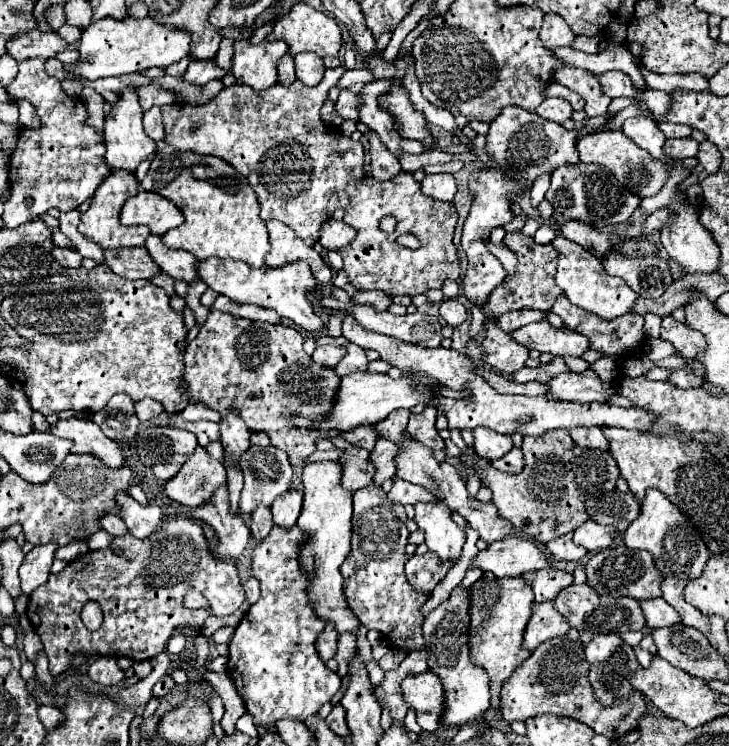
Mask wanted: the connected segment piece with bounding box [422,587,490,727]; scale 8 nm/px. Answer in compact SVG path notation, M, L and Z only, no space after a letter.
M456 587L450 597L432 609L424 619L424 641L426 641L426 657L428 667L434 671L442 683L446 683L446 711L442 715L442 723L446 727L462 727L462 725L478 725L474 719L480 713L486 713L490 707L490 689L488 675L484 669L470 661L468 649L468 609L470 609L470 587Z

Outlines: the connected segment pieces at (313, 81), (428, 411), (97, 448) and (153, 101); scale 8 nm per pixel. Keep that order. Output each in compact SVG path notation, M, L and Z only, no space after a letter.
M298 53L296 57L296 77L308 85L308 87L314 87L322 81L324 77L324 63L320 57L316 57L316 53Z
M428 405L422 413L410 417L408 431L412 435L416 435L416 439L420 443L424 443L426 447L430 447L434 451L436 459L444 461L446 459L446 445L444 445L444 439L438 435L434 423L436 423L436 407Z
M76 417L56 421L52 425L52 433L72 441L70 453L94 453L112 469L118 469L126 463L122 449L112 439L108 439L94 421L82 421Z
M150 83L144 87L138 87L138 97L140 97L140 105L144 111L148 111L154 105L172 105L176 103L176 93L172 89L166 89L158 83Z

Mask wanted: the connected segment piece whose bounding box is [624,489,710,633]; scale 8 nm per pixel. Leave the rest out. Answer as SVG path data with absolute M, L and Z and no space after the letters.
M648 489L648 493L644 495L644 501L640 501L640 515L626 529L624 543L626 543L626 547L646 549L654 555L656 567L664 575L664 583L662 583L664 595L662 597L682 615L682 623L706 633L708 617L702 615L692 605L684 603L682 591L690 579L700 577L710 553L708 553L708 547L702 541L698 529L684 517L684 513L680 513L680 509L676 509L676 505L672 505L672 501L668 501L668 497L664 497L664 493L660 493L658 489Z

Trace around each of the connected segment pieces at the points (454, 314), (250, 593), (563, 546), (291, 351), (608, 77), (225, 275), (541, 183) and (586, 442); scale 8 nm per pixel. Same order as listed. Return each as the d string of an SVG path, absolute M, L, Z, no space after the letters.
M446 299L440 303L440 317L450 327L458 327L468 319L468 309L458 299Z
M248 579L246 583L244 583L244 589L246 589L246 599L250 601L250 603L256 603L258 601L258 597L260 597L260 583L258 583L258 579Z
M572 533L562 535L562 537L558 537L558 539L552 539L552 541L548 543L548 549L550 549L550 553L552 553L558 561L580 561L580 559L584 559L584 555L588 553L584 547L574 545Z
M210 309L208 319L202 323L198 337L188 345L184 357L188 393L192 395L190 403L200 401L210 409L216 409L222 417L224 413L228 413L230 407L236 407L236 411L240 413L250 431L268 433L272 445L286 451L294 467L304 467L306 457L316 447L316 439L320 437L332 439L338 437L338 433L324 433L318 429L298 429L296 425L292 425L292 417L300 415L308 417L310 421L320 421L320 417L328 417L328 413L332 411L332 401L336 399L336 389L340 387L340 375L334 369L324 369L322 365L316 365L312 357L304 353L302 341L304 337L294 327L250 321Z
M610 71L606 75L598 75L598 81L602 85L602 91L608 97L634 97L636 95L630 77L622 71Z
M208 259L200 261L200 279L214 289L216 293L222 293L238 303L254 303L260 307L274 309L280 313L282 319L290 319L300 329L306 331L318 331L322 329L322 319L314 313L312 303L306 297L312 297L316 289L316 281L304 261L294 261L284 265L282 269L252 269L250 265L244 265L244 261L224 261L224 259Z
M544 175L538 181L534 181L534 187L530 191L530 197L532 197L532 203L534 205L538 205L544 199L544 195L548 191L548 185L550 185L550 175Z
M578 427L578 429L572 429L570 435L576 441L576 445L580 445L580 447L608 451L608 439L604 437L602 427Z

